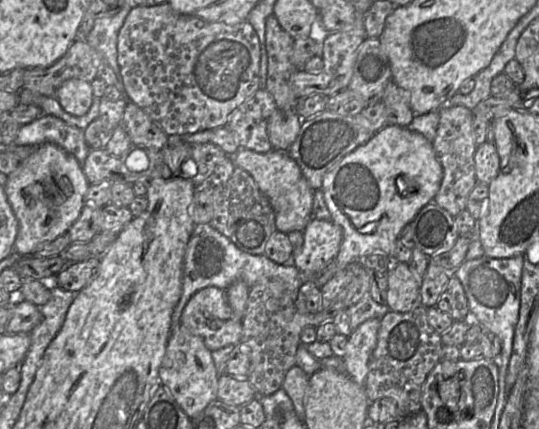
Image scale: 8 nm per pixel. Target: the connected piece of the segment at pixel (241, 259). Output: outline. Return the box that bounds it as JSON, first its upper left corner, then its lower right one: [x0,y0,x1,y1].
[171,223,302,330]

